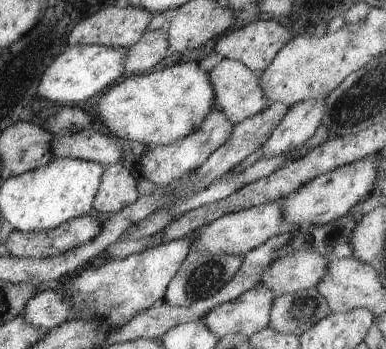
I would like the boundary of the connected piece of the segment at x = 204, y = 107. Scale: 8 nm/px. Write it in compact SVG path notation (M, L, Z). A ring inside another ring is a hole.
M199 62L177 63L172 67L151 72L151 74L124 76L120 83L115 83L108 92L97 100L95 115L101 122L99 129L109 132L117 138L137 140L146 147L168 145L175 140L191 134L210 113L214 106L214 88L210 83L208 72L198 68Z

